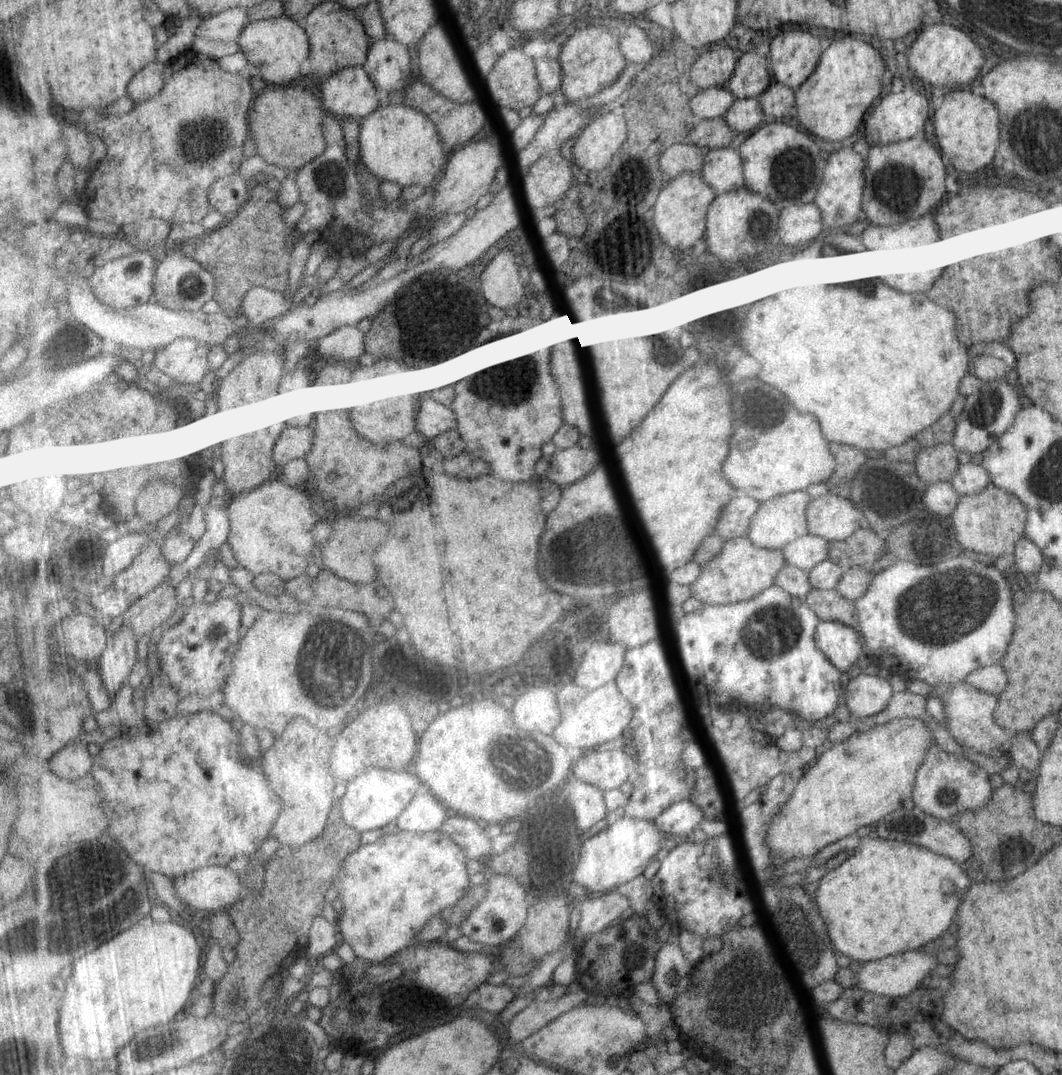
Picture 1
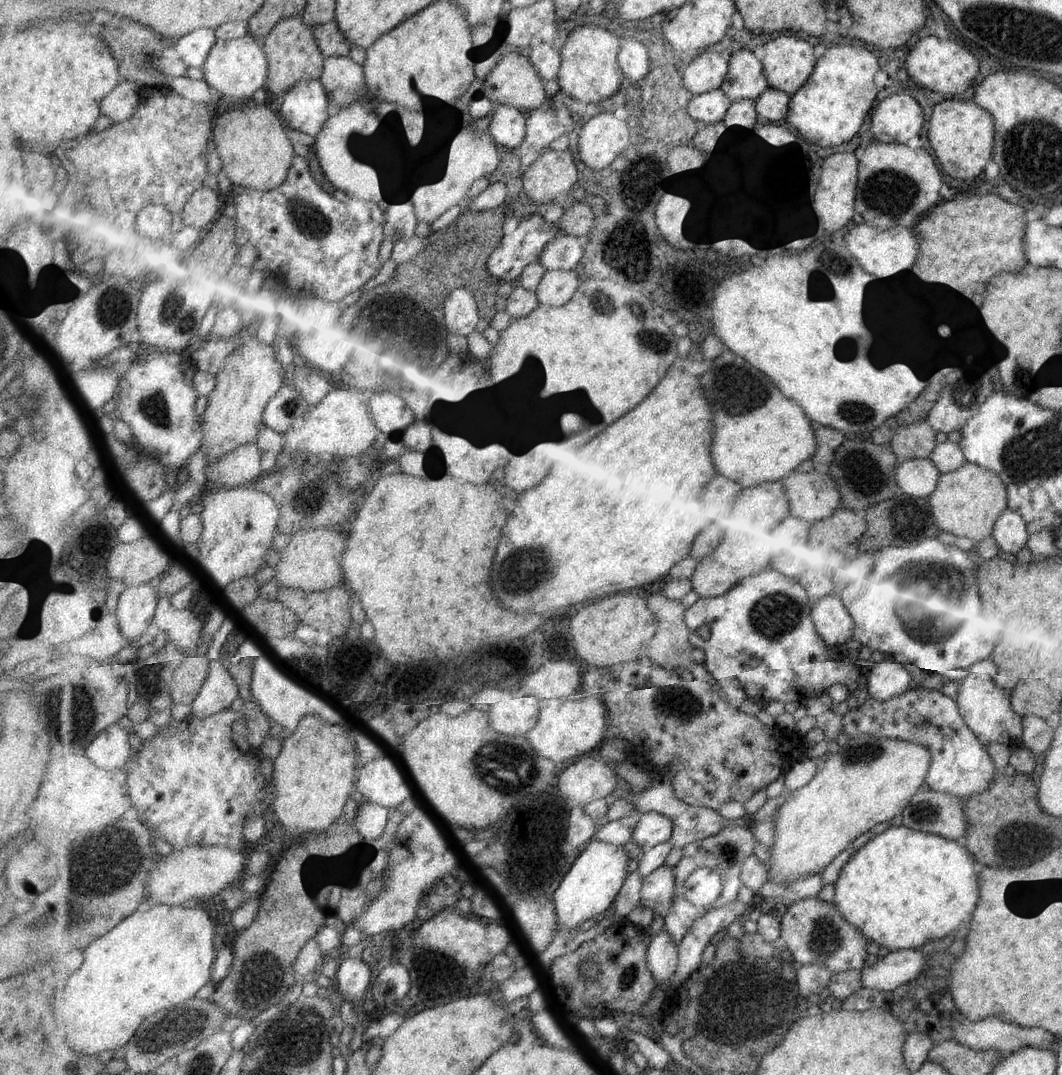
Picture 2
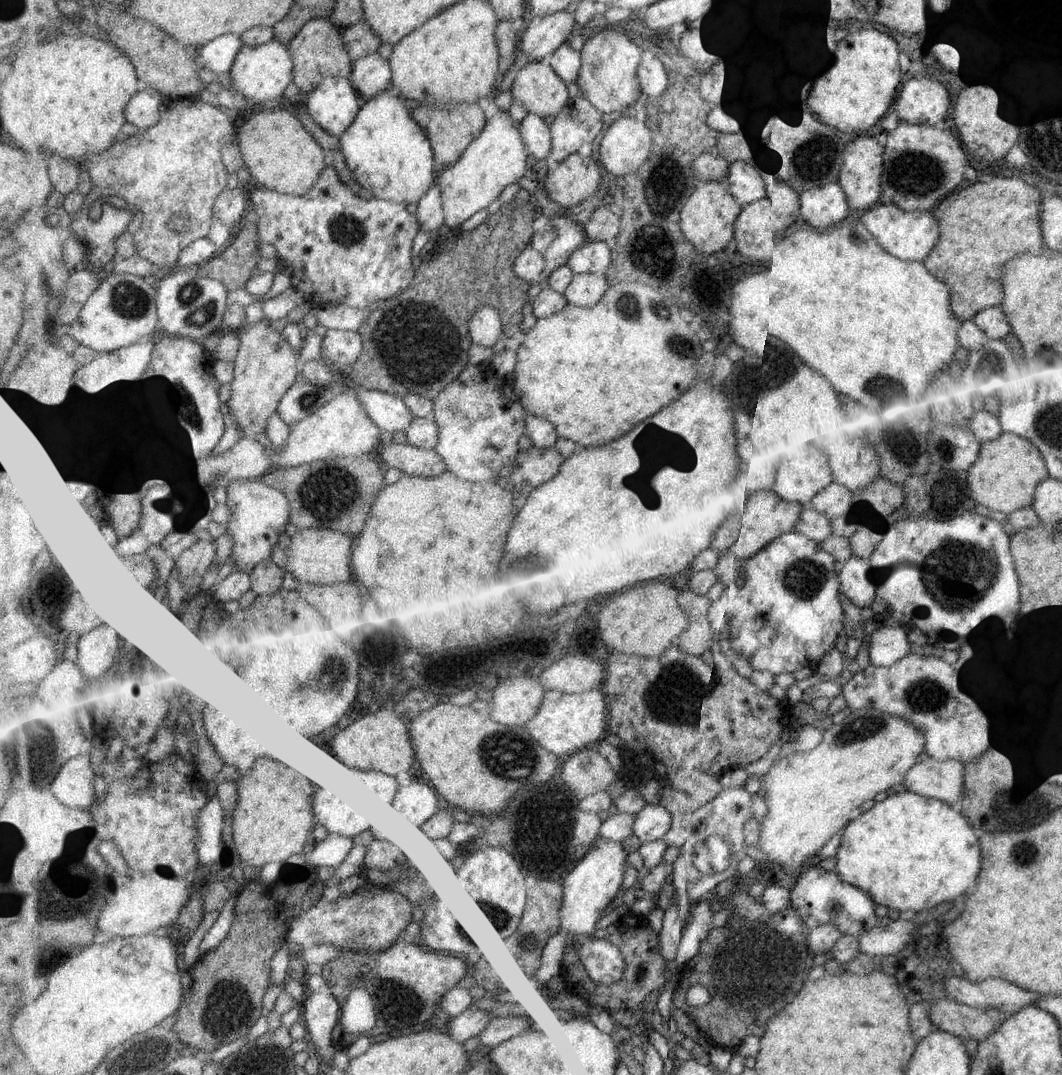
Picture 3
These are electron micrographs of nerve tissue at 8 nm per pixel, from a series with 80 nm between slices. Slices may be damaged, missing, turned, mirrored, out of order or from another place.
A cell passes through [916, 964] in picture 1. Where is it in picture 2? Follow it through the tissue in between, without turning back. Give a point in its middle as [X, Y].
[897, 967]

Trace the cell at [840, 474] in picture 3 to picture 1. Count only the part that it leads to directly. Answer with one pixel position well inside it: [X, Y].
[831, 519]

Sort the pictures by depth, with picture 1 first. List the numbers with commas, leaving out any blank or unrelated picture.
1, 2, 3

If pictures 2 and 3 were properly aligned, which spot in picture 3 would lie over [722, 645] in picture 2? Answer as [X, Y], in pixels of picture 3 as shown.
[754, 609]

